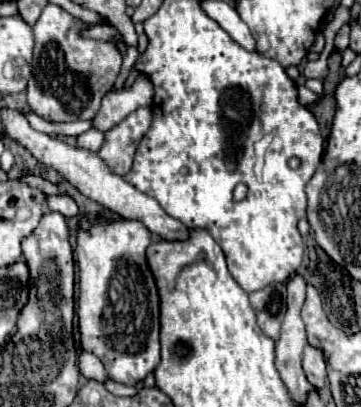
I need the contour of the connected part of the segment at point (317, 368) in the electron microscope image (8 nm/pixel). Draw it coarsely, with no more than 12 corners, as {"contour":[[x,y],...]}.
{"contour":[[306,345],[302,365],[306,379],[322,389],[326,361],[320,349]]}

